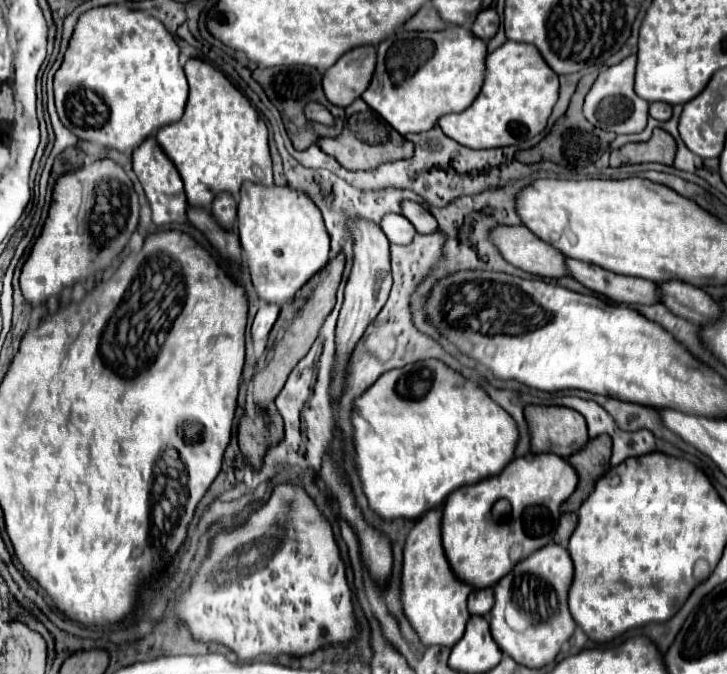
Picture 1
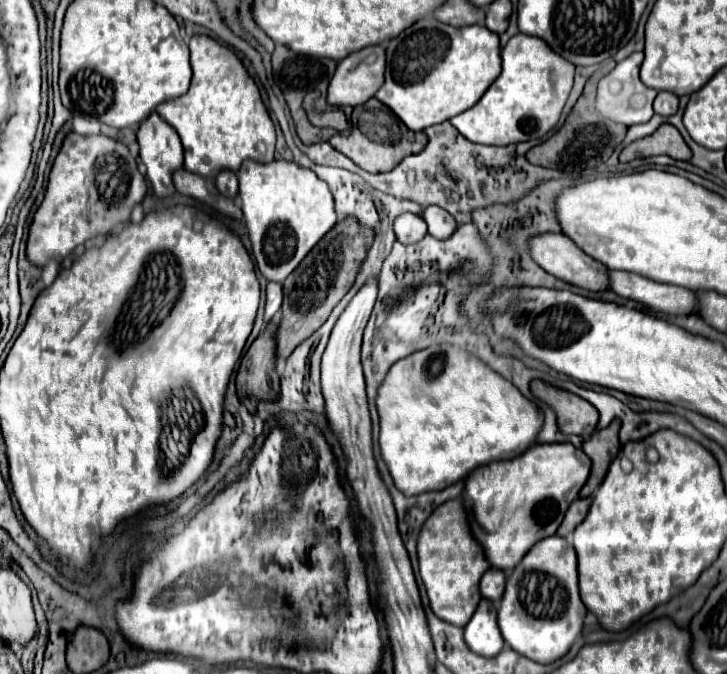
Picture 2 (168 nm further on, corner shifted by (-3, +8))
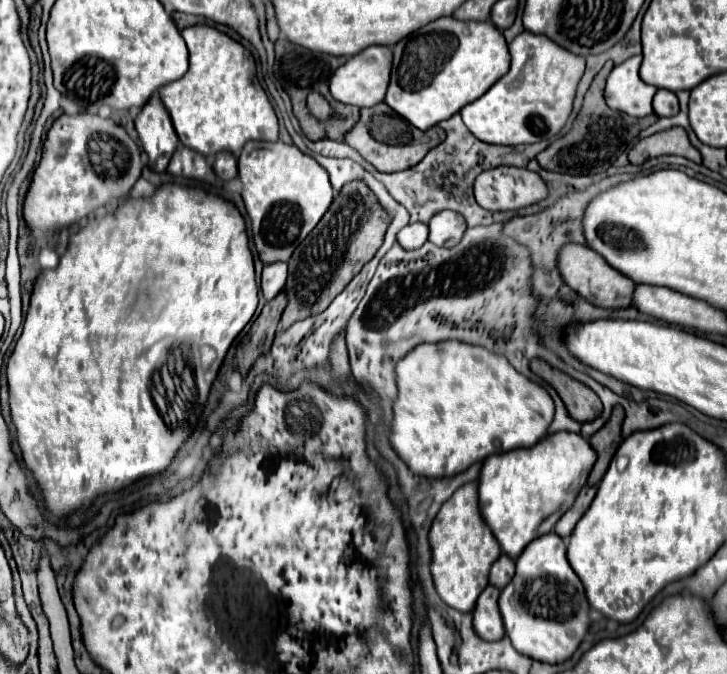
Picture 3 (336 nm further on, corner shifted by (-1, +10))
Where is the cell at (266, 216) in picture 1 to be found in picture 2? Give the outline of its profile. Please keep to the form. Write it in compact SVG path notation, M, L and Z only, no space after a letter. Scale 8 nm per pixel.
M245 160L237 178L255 262L267 280L283 282L337 222L333 194L327 182L323 182L313 170L289 160L273 160L267 164Z

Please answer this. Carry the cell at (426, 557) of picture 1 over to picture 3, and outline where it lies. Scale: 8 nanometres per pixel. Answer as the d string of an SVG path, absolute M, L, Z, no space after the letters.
M469 482L443 504L439 514L435 516L429 530L429 546L431 546L431 576L439 598L459 610L471 612L483 588L489 584L487 574L491 562L495 562L501 554L499 544L495 542L489 528L485 528L479 506L477 506L477 482Z

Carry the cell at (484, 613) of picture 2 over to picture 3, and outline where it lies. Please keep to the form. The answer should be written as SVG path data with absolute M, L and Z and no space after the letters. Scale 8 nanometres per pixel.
M487 586L477 598L477 606L473 610L475 634L487 642L495 642L505 636L501 614L497 608L497 598L499 598L499 590Z

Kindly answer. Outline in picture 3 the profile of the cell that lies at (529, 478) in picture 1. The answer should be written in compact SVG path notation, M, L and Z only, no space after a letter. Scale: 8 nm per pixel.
M555 432L539 440L533 448L487 456L479 472L479 510L501 552L515 560L539 536L539 530L547 534L585 486L595 460L591 444L573 432Z

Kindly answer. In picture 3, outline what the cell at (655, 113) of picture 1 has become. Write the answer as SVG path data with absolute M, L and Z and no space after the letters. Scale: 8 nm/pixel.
M657 90L655 98L653 98L653 112L657 116L675 116L679 112L677 96L669 90Z

